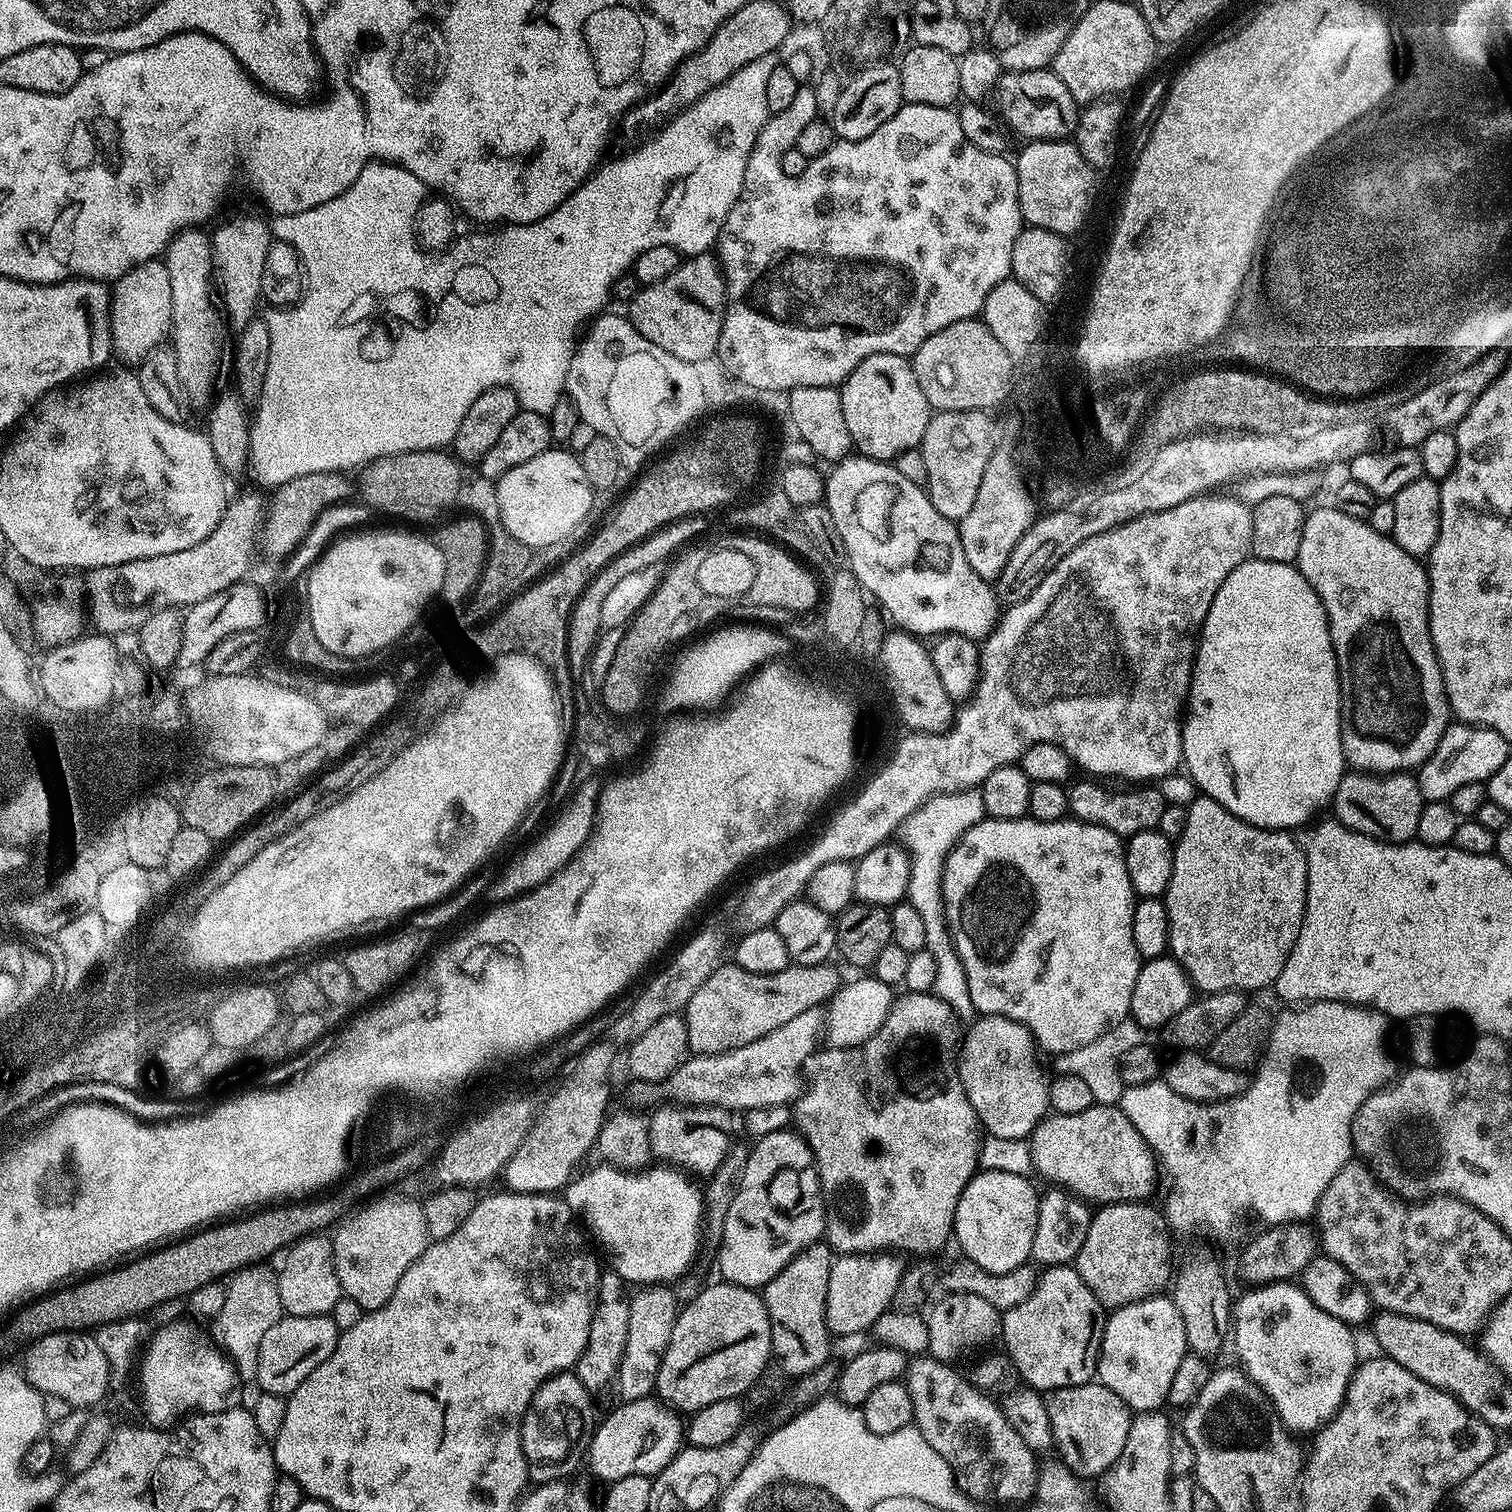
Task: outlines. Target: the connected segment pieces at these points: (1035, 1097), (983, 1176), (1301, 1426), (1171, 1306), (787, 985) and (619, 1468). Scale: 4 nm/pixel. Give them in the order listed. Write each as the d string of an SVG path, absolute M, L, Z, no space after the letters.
M980 1016L969 1026L965 1036L963 1033L962 1043L958 1048L960 1077L970 1098L970 1106L974 1106L976 1117L980 1119L985 1133L1000 1138L1023 1140L1031 1137L1041 1120L1049 1115L1050 1076L1044 1073L1036 1052L1038 1053L1038 1045L1028 1029L1005 1016Z
M986 1169L977 1171L964 1187L951 1231L956 1232L965 1261L992 1274L1004 1274L1032 1260L1041 1193L1028 1180L1027 1175Z
M1299 1283L1261 1284L1244 1291L1248 1292L1238 1296L1234 1304L1234 1340L1236 1336L1236 1352L1241 1360L1239 1363L1250 1379L1264 1391L1289 1432L1319 1432L1342 1406L1348 1384L1358 1367L1353 1329L1338 1318L1326 1314L1326 1310L1322 1310L1322 1306L1318 1306Z
M1167 1295L1151 1296L1148 1300L1139 1300L1115 1309L1105 1319L1104 1335L1100 1337L1100 1360L1096 1364L1096 1376L1122 1402L1127 1404L1133 1413L1155 1412L1168 1404L1170 1382L1174 1382L1174 1373L1178 1371L1178 1362L1189 1351L1186 1338L1186 1326L1178 1306Z
M734 962L721 963L720 967L712 971L710 978L706 978L702 986L694 990L690 1002L682 1010L686 1022L689 1049L697 1056L733 1052L735 1048L741 1048L770 1034L770 1030L778 1030L778 1026L790 1022L790 1018L798 1018L802 1010L820 1008L825 1002L831 1000L841 983L840 972L832 965L832 962L814 966L797 964L786 970L778 970L778 974L750 974L750 970L742 970Z
M652 1394L617 1405L605 1420L603 1417L597 1423L592 1441L588 1444L586 1464L603 1482L621 1480L627 1476L655 1477L685 1447L686 1424L681 1413Z

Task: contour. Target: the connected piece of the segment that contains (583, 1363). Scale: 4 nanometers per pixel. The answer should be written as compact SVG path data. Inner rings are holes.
M608 1270L601 1275L600 1286L596 1289L596 1301L590 1322L590 1338L586 1350L578 1358L574 1369L577 1378L586 1386L586 1390L599 1394L607 1384L615 1381L616 1373L620 1371L620 1363L626 1350L626 1338L630 1334L630 1306L624 1296L625 1281L614 1270Z

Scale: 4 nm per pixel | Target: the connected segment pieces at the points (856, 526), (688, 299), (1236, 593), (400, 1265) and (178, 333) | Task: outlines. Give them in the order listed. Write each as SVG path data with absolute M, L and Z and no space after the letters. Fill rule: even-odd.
M849 454L833 468L836 469L828 472L824 481L823 503L845 542L847 567L864 592L869 597L876 596L875 603L887 613L891 623L920 638L955 634L977 642L987 640L1002 615L1001 601L995 587L971 569L957 525L935 509L927 491L905 478L895 463L871 460L868 456Z
M712 254L689 256L670 278L641 287L627 305L626 315L642 338L654 342L654 346L662 346L662 350L674 354L674 358L699 365L707 356L717 355L727 298L724 269L719 259Z
M1249 558L1243 560L1228 575L1220 587L1222 594L1214 594L1206 622L1200 631L1196 645L1196 662L1192 666L1192 684L1188 688L1186 715L1183 717L1184 759L1183 767L1188 767L1194 783L1203 795L1214 798L1223 808L1230 810L1239 820L1259 828L1279 828L1296 830L1299 824L1307 825L1319 808L1327 809L1332 795L1338 790L1346 775L1346 761L1342 746L1342 713L1346 708L1346 697L1340 690L1340 666L1336 661L1336 650L1332 645L1328 629L1328 615L1310 582L1300 573L1299 568L1282 562L1266 562Z
M419 1199L380 1200L373 1208L359 1212L353 1220L345 1219L335 1229L332 1253L343 1295L354 1298L365 1312L373 1312L390 1302L402 1282L402 1274L428 1249L430 1237L424 1205Z
M192 226L177 231L175 238L162 253L166 270L170 270L170 347L178 362L180 389L193 405L207 405L213 395L212 387L215 386L216 375L220 372L220 355L224 352L224 328L226 329L221 309L213 300L214 269L210 236L207 231L200 231L204 230L197 230Z

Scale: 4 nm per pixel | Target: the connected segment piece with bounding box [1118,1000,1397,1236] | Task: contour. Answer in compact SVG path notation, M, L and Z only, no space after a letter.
M1314 1000L1289 1007L1287 1010L1289 1012L1275 1017L1272 1025L1270 1055L1267 1057L1266 1063L1255 1073L1255 1075L1257 1074L1256 1078L1254 1076L1244 1093L1219 1105L1221 1108L1216 1112L1216 1121L1209 1128L1200 1128L1204 1124L1202 1110L1204 1108L1197 1101L1188 1100L1175 1093L1170 1086L1164 1083L1163 1079L1157 1078L1151 1080L1149 1084L1133 1084L1125 1087L1118 1103L1119 1108L1125 1112L1126 1117L1130 1118L1130 1122L1137 1127L1137 1130L1141 1132L1156 1153L1163 1171L1165 1173L1168 1171L1172 1175L1172 1189L1168 1192L1168 1201L1162 1204L1162 1211L1168 1217L1168 1223L1173 1233L1180 1234L1180 1232L1192 1232L1195 1228L1205 1228L1206 1231L1213 1232L1216 1236L1224 1236L1239 1222L1240 1216L1246 1215L1247 1212L1253 1212L1254 1215L1265 1220L1265 1225L1268 1226L1307 1221L1315 1213L1326 1186L1330 1186L1330 1182L1334 1182L1338 1170L1342 1170L1353 1159L1352 1128L1356 1123L1356 1116L1361 1106L1397 1075L1396 1060L1392 1057L1391 1050L1388 1049L1389 1017L1375 1012L1373 1008L1366 1008L1358 1004L1343 1004L1340 1000Z

